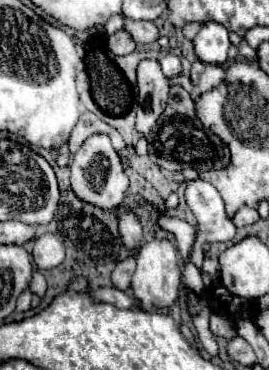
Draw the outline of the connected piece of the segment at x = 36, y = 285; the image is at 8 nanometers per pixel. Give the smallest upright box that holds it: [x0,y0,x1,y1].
[29,270,45,296]

